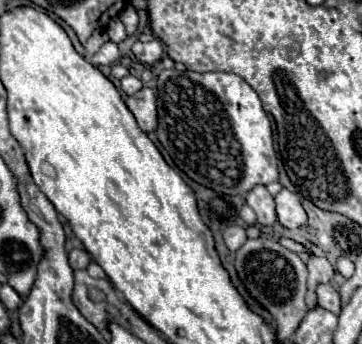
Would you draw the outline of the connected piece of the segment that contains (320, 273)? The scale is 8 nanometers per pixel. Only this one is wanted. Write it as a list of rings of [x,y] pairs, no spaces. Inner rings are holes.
[[[310,256],[307,264],[308,280],[307,280],[307,294],[305,301],[308,310],[314,310],[318,306],[316,296],[316,288],[318,284],[330,282],[334,278],[334,268],[326,258],[318,258],[318,256]]]

